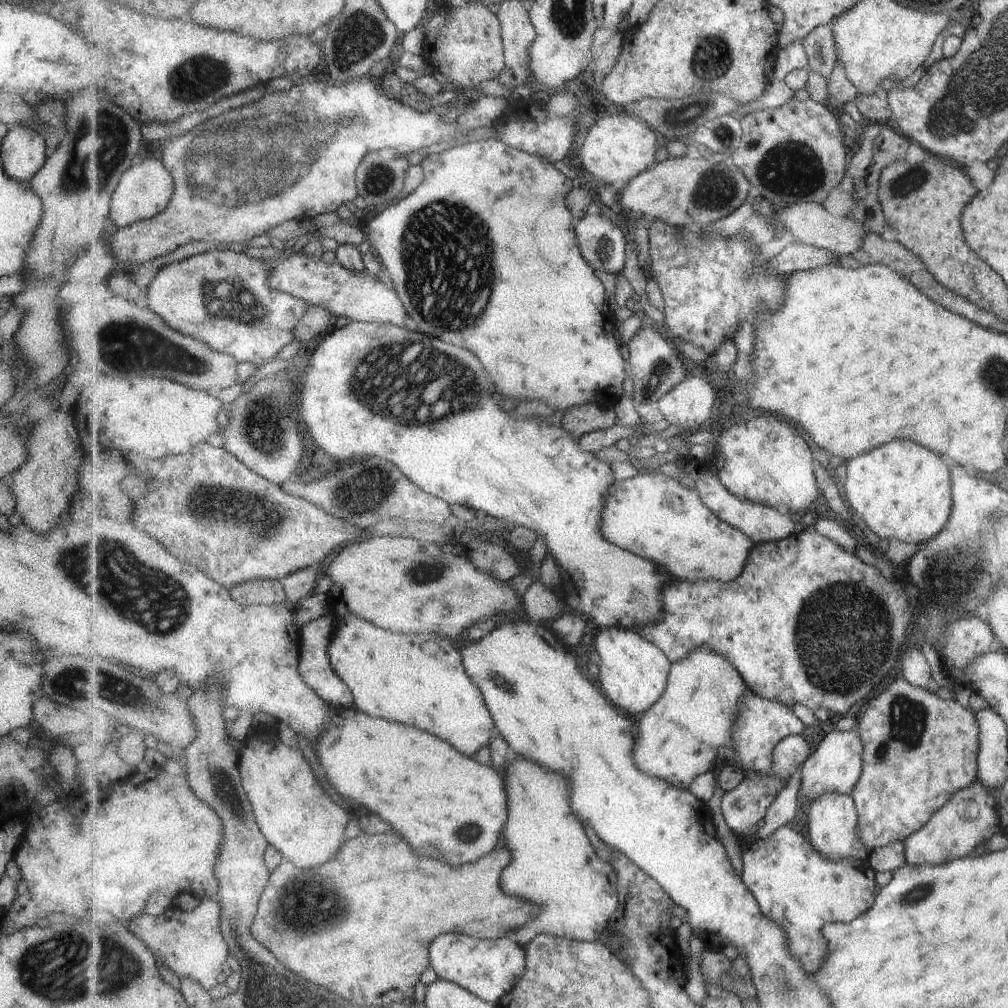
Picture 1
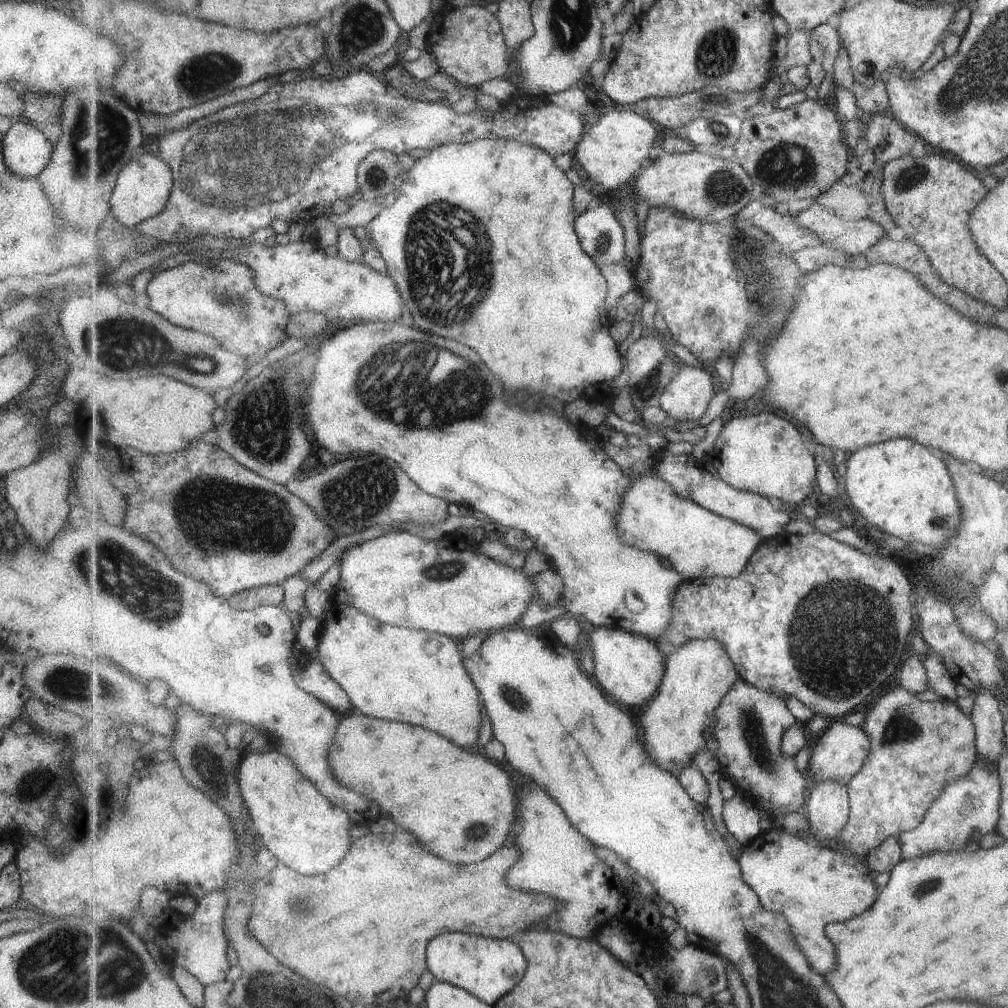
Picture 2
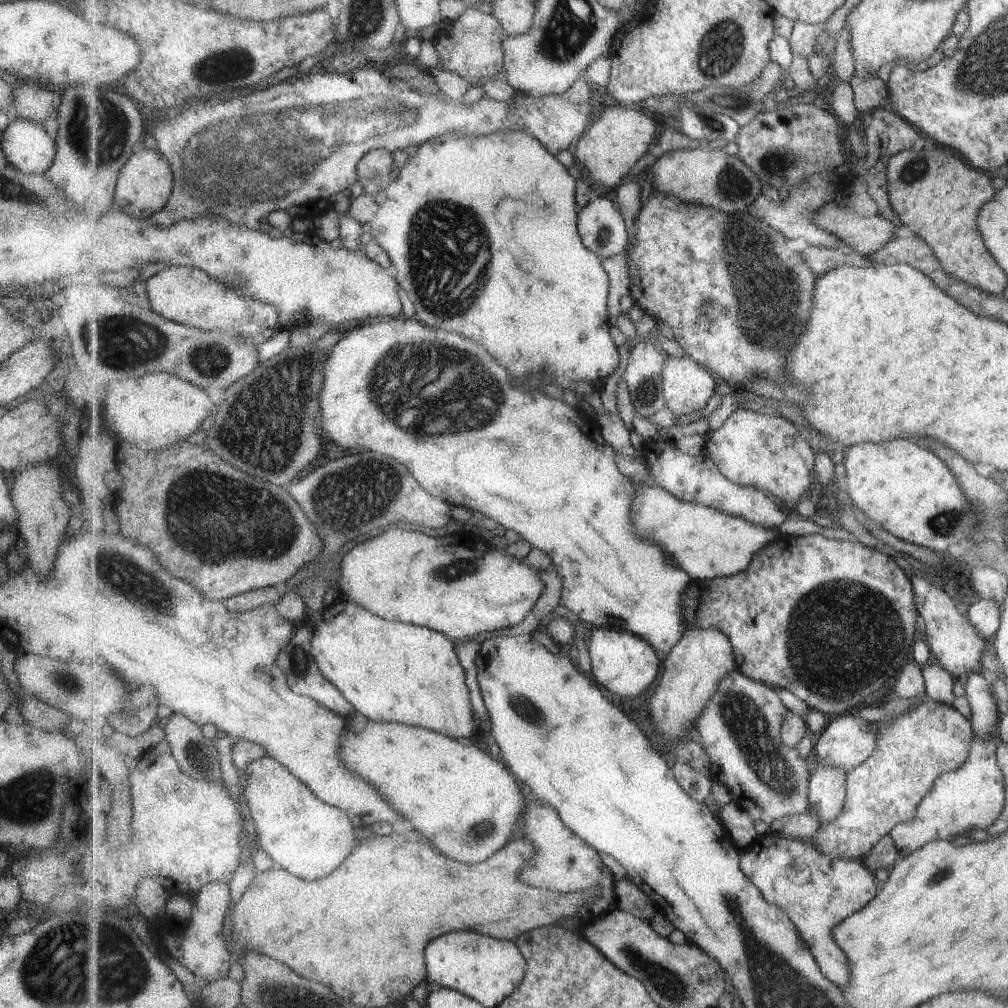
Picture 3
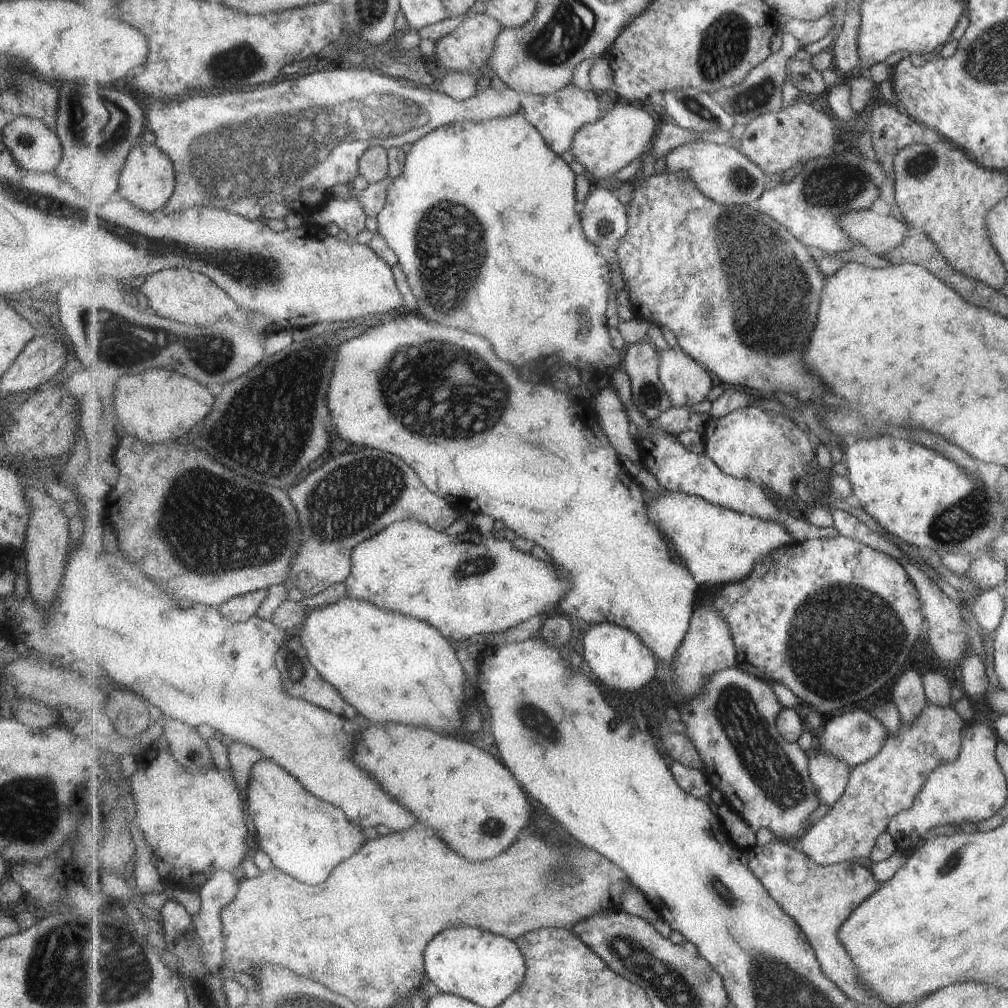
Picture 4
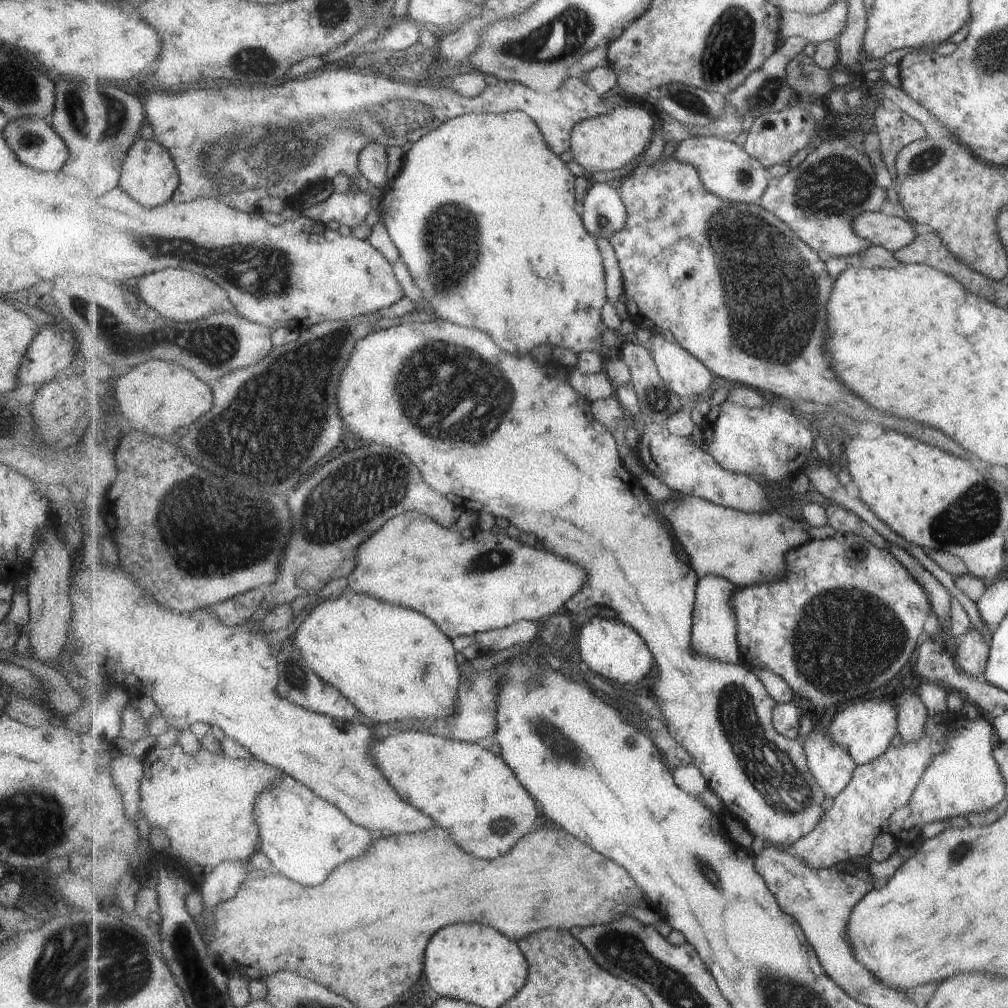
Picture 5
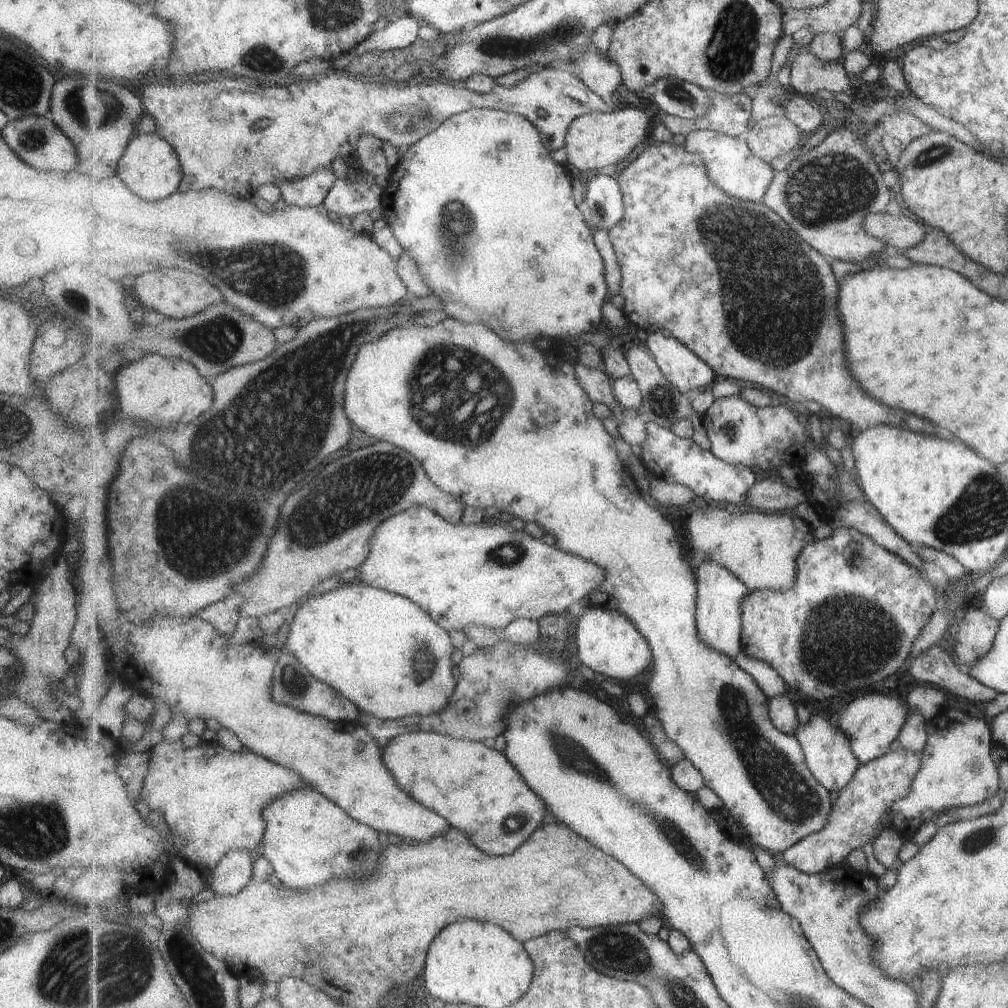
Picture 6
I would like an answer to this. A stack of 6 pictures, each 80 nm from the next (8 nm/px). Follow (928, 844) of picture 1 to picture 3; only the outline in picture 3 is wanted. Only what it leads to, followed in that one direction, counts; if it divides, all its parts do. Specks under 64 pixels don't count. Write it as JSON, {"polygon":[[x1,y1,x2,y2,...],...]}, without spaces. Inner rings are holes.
{"polygon":[[972,738,967,748,967,758,955,770,947,770,934,781,930,792,915,808,915,816,909,822,895,824,888,833,894,843,898,858,911,855,918,851,923,844,931,840,951,840,958,834,967,835,970,830,981,829,995,822,1003,809,1006,786,1003,785,1003,776,997,768,995,748,997,742,989,740,975,740]]}

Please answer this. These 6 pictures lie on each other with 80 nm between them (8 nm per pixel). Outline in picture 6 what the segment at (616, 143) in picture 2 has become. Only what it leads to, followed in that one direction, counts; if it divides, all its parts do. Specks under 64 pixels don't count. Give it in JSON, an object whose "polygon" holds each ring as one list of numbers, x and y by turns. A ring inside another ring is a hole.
{"polygon":[[617,107,611,113,589,112,569,127,566,134,566,150,569,152,571,162,583,172,601,170,627,160,629,154,649,136,652,132,651,120,642,108]]}

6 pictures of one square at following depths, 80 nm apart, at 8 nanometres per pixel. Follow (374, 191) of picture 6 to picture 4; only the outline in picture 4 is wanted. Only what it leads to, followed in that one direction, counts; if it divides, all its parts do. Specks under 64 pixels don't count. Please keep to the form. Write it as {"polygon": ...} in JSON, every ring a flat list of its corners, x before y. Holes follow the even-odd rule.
{"polygon":[[329,196,326,200,315,208,315,212,305,214,303,216,304,223,312,223,327,226,329,223,335,223,347,233,348,237,355,237,359,232,363,232,367,228,365,220,367,220,367,212,361,206,358,199,334,198]]}

